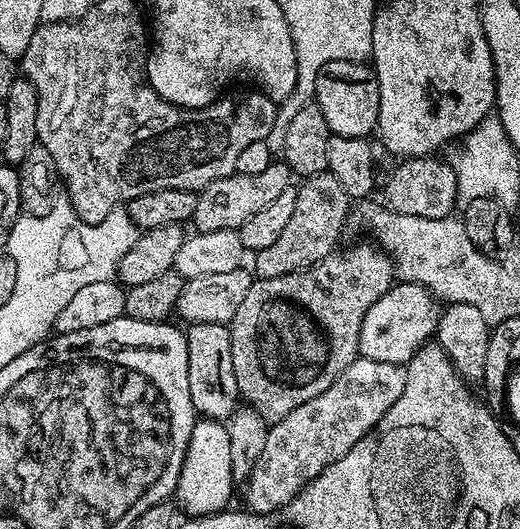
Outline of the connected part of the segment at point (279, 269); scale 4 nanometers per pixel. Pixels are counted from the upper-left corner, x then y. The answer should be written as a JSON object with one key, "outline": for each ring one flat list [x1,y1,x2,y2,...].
{"outline":[[328,171,310,175,302,183,305,184,297,187,295,213,291,213,291,221,283,228,281,236,272,245,267,245,267,249,252,256,252,270,262,279,283,277,314,267,328,255,334,254,336,247,333,246,341,239,341,226,351,206,349,194,343,185,339,185,339,181,335,181,335,177]]}

